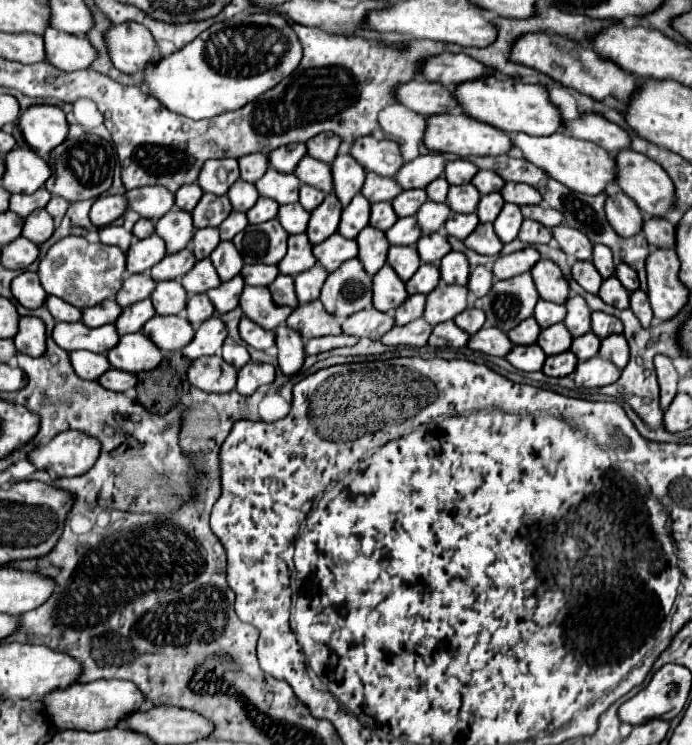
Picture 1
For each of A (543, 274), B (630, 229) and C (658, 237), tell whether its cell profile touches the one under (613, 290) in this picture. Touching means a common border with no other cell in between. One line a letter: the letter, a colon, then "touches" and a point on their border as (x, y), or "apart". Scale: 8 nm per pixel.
A: apart
B: apart
C: apart

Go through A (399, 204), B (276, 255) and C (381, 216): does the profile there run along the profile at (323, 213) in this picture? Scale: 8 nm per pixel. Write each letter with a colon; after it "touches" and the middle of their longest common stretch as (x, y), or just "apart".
A: apart
B: apart
C: apart

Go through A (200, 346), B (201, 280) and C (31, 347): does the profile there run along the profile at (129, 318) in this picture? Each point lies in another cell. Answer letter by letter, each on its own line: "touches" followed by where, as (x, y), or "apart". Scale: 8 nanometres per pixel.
A: apart
B: apart
C: apart

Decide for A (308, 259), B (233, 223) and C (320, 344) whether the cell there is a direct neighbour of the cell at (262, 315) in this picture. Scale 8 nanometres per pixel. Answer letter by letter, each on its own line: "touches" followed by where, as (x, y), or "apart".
A: apart
B: apart
C: apart

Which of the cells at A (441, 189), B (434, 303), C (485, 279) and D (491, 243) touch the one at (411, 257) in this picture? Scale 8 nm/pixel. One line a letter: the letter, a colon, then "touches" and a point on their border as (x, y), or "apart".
A: apart
B: apart
C: apart
D: apart

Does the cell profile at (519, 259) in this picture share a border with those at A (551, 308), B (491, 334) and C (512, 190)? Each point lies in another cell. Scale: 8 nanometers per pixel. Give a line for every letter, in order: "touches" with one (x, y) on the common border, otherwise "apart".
A: apart
B: apart
C: apart

